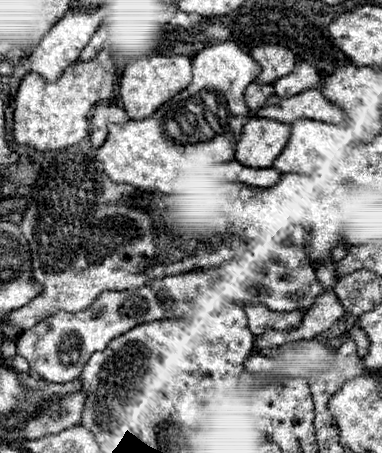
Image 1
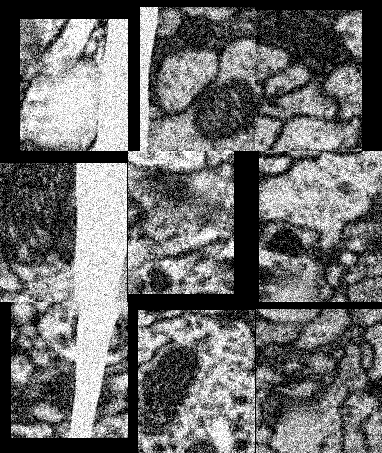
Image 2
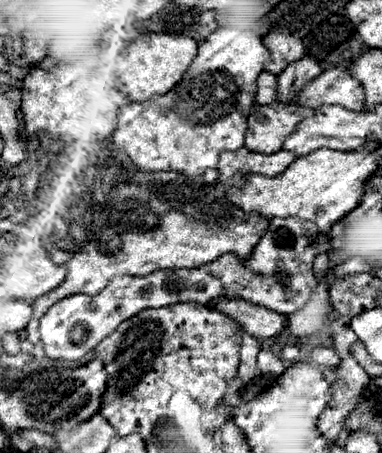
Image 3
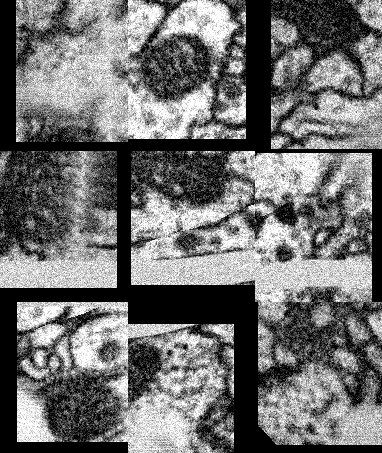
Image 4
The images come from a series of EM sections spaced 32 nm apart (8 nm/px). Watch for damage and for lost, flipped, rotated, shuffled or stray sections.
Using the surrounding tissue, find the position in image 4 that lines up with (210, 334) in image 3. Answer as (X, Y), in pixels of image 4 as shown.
(203, 354)

